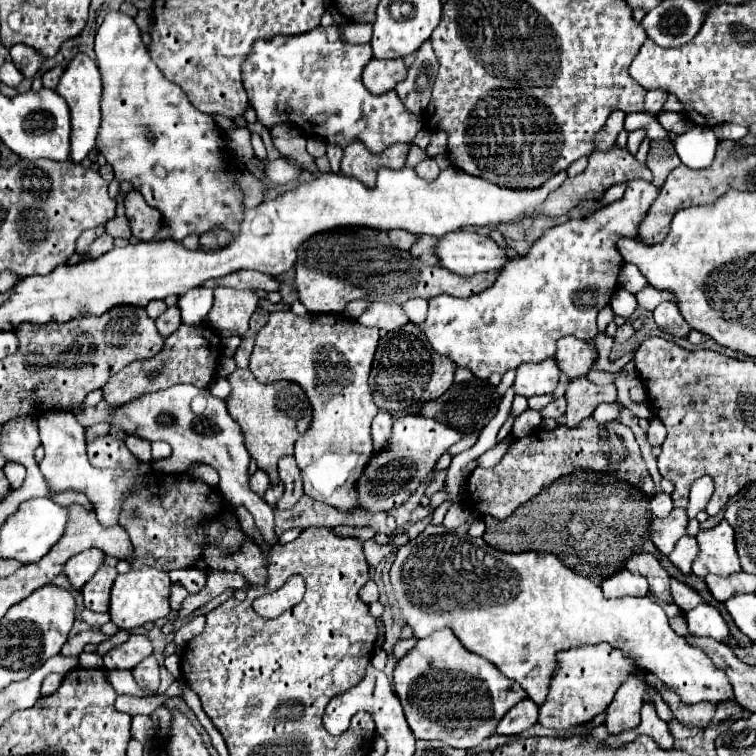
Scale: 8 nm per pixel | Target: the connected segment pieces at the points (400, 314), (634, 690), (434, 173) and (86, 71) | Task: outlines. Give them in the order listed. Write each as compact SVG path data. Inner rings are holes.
M374 301L370 303L370 307L358 317L360 325L368 325L368 327L378 327L384 331L396 331L402 325L406 325L410 319L404 313L402 305L398 303L380 303Z
M634 675L634 677L628 677L624 685L620 685L620 689L614 695L614 701L608 707L606 725L610 733L620 733L640 723L640 709L644 703L644 695L652 697L661 720L667 723L672 718L672 712L660 693L654 687L650 687L646 681Z
M428 157L428 159L424 159L424 161L420 161L420 163L416 165L416 173L418 173L418 177L422 177L422 179L426 179L426 181L432 181L432 179L438 177L440 169L438 169L436 161L434 161L432 157Z
M78 53L70 65L64 69L64 75L60 77L60 83L56 87L56 91L66 99L66 103L70 105L70 115L72 115L72 153L70 159L72 161L82 161L90 149L96 145L96 135L100 129L100 99L102 99L102 79L100 79L100 71L94 59L90 59L84 53Z

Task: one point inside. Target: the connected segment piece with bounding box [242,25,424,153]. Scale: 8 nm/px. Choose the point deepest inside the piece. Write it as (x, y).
(313, 80)

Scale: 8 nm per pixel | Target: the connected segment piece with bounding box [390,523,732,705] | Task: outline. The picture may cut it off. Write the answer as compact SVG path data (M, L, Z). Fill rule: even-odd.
M468 523L456 527L456 529L446 529L444 525L428 525L414 541L408 541L406 545L402 545L398 551L396 551L396 559L392 563L392 569L390 569L390 585L394 587L394 593L396 593L396 601L398 601L398 607L400 607L400 615L404 619L406 625L412 627L414 631L414 637L416 639L422 639L422 637L428 637L432 635L434 631L438 629L452 629L454 635L458 637L458 641L472 653L492 661L506 677L512 677L514 681L518 681L522 685L522 689L528 693L528 697L532 697L536 701L536 705L540 705L548 693L548 685L550 685L550 679L556 671L556 653L558 651L564 651L564 649L572 649L572 647L582 647L582 645L598 645L598 643L608 643L616 649L620 649L622 653L626 653L628 657L632 657L634 661L638 661L638 665L642 665L644 669L648 669L650 673L656 673L668 687L672 687L680 699L684 703L698 703L698 701L712 701L712 703L720 703L722 699L732 699L732 685L730 681L726 679L724 671L716 669L712 665L712 661L696 647L690 647L686 643L684 637L676 635L668 623L668 617L664 613L664 609L652 599L652 597L622 597L622 599L604 599L602 595L602 589L588 581L588 577L582 577L578 573L574 573L572 569L568 569L566 565L562 565L562 561L552 555L552 553L536 553L536 551L526 551L526 553L504 553L504 551L498 551L494 547L490 547L482 537L470 537L468 535ZM428 593L428 597L432 599L420 599L418 597L418 603L416 603L416 595L424 595Z

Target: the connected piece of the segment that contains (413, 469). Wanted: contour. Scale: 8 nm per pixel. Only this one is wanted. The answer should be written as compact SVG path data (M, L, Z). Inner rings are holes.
M422 415L396 417L388 445L382 451L376 451L370 455L368 465L364 467L360 479L356 481L360 507L372 513L400 507L404 501L410 499L412 493L416 493L418 485L432 473L438 459L460 439L462 439L462 433L434 419L426 419Z

